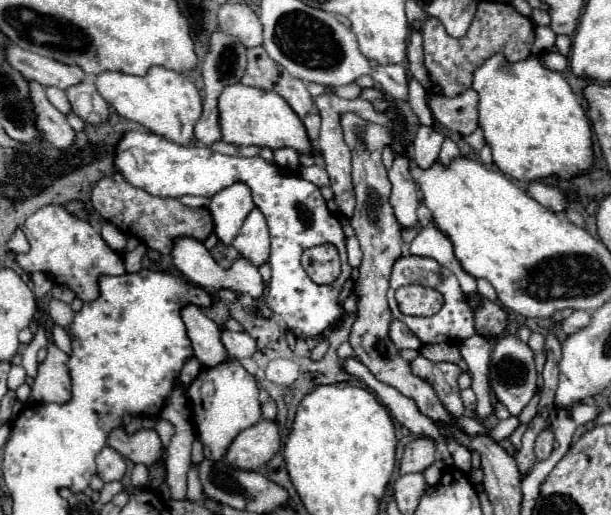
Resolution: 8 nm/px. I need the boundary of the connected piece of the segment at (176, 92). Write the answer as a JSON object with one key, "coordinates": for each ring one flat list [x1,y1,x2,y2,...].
{"coordinates":[[150,68,146,76,124,76,120,72,104,72,96,76,96,88,116,112,132,122,142,124,150,132,166,138,168,142,190,146,194,144,194,126,202,112,202,100,196,86,180,72,168,68]]}

